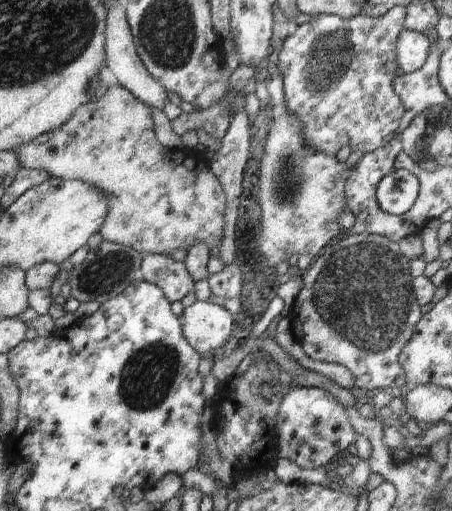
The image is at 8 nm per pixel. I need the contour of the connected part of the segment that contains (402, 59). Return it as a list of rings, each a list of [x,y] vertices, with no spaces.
[[[403,29],[396,41],[396,59],[401,73],[418,71],[430,55],[431,40],[424,34]]]

